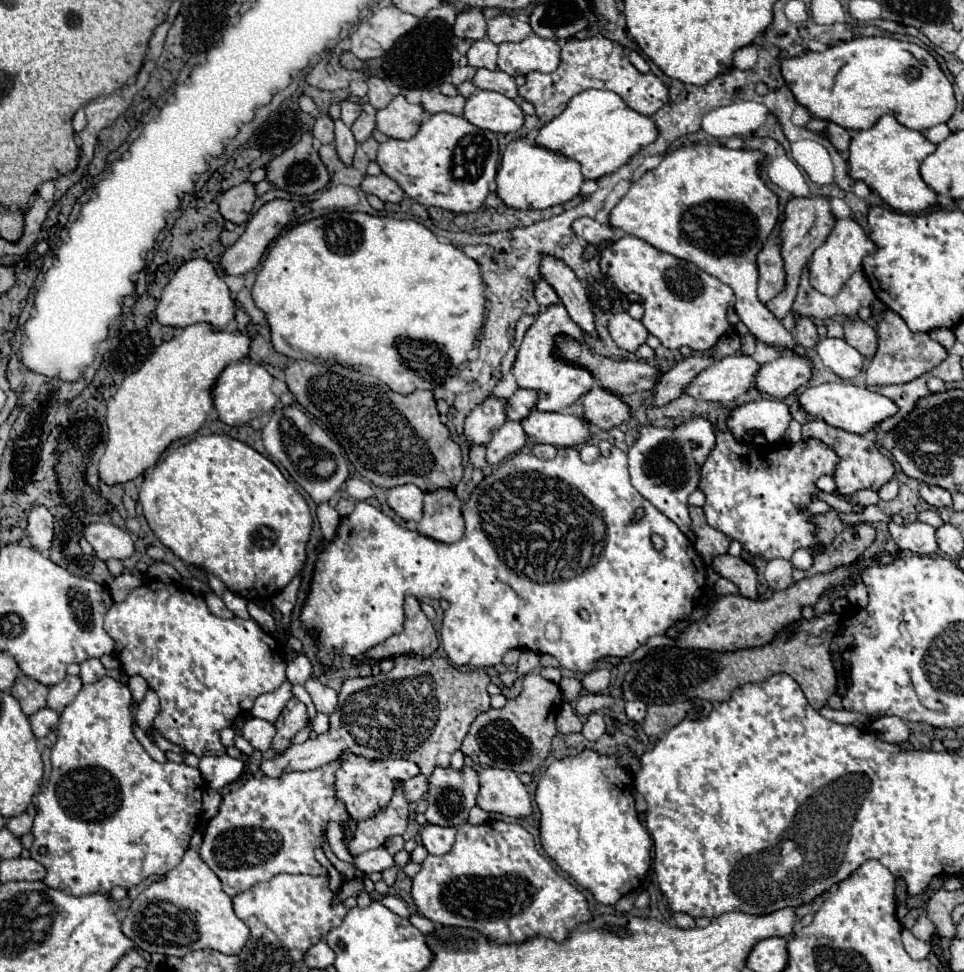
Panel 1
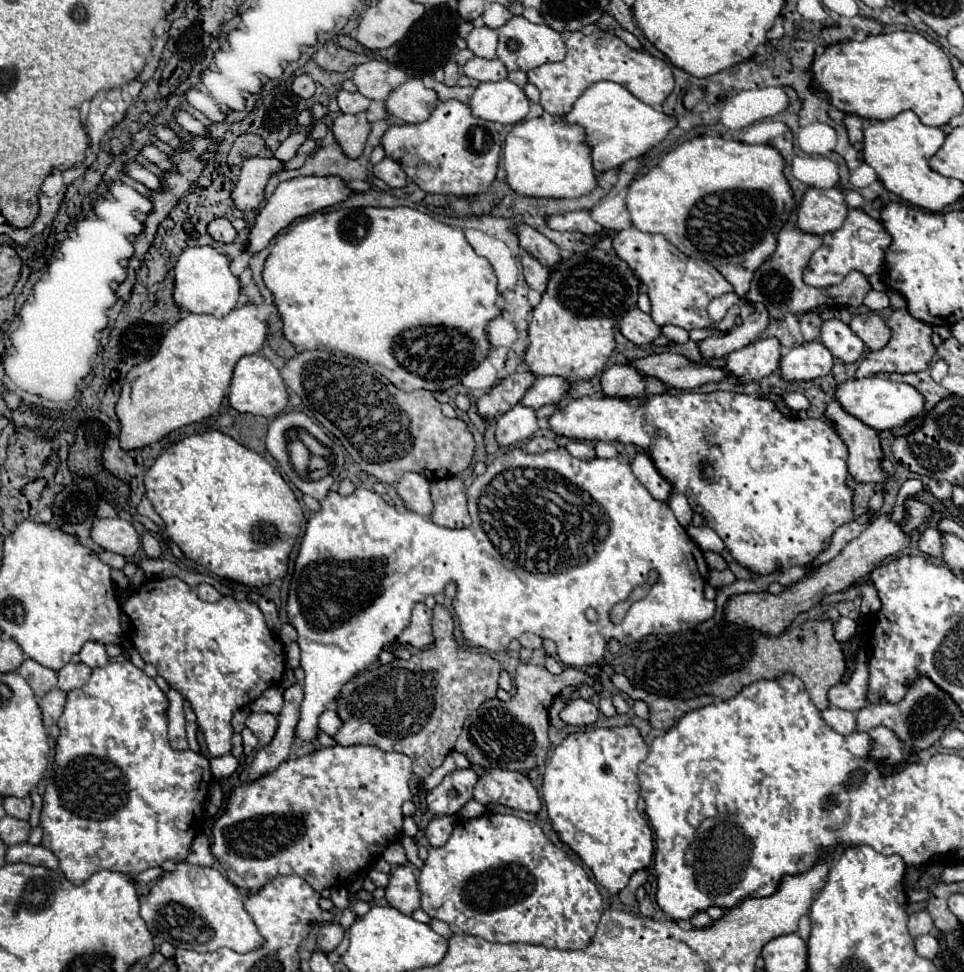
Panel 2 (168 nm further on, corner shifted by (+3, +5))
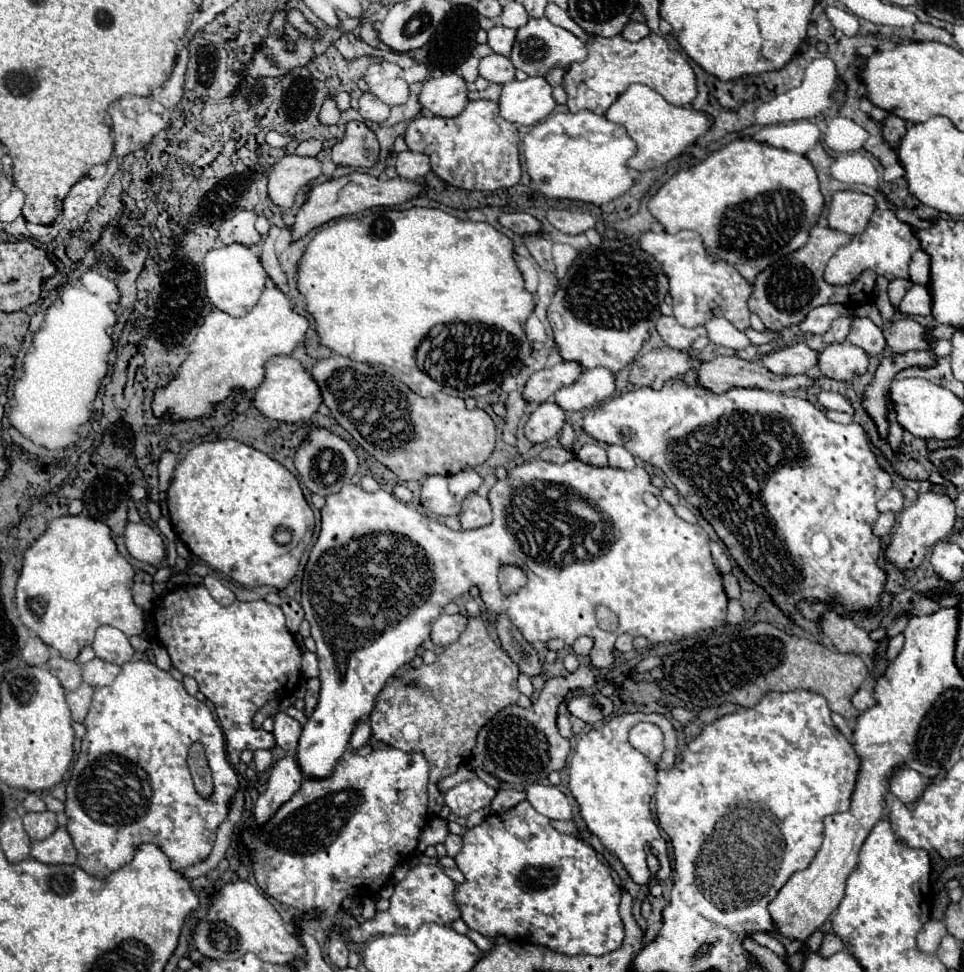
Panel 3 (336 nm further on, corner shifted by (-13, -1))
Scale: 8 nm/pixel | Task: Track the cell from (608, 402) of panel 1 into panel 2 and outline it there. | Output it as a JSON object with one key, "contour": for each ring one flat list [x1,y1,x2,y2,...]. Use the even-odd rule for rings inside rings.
{"contour":[[618,363,606,369,600,377,602,393,606,397,618,397,618,399,636,399,644,395,644,381,640,373,636,373,630,365]]}

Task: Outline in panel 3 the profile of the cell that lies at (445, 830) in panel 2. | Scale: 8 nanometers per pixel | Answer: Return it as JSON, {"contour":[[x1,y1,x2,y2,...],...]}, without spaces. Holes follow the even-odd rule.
{"contour":[[448,835,448,839,446,839,446,851,447,855,454,858,458,853,460,853,460,849,462,849,462,837,460,835]]}

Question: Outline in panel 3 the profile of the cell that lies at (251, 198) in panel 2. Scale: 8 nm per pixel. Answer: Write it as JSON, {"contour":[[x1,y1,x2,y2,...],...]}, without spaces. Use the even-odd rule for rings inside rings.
{"contour":[[286,155,274,165,274,169,268,177,270,199,276,205,288,209,288,207,292,207,296,193,304,185,318,179,320,175,322,175,322,163,318,161,318,157]]}

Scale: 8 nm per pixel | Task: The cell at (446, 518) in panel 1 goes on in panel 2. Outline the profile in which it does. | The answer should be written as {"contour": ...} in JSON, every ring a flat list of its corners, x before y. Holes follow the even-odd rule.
{"contour":[[446,477,434,481,430,487,434,511,432,521,440,527,462,529,470,525,470,515,466,507,466,487,458,477]]}

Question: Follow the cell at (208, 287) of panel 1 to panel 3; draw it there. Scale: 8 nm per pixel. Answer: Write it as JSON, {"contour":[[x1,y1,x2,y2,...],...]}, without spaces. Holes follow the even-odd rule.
{"contour":[[232,243,220,249,208,251,204,257,204,269,206,269,208,299,212,301,214,307,226,311,232,317,244,317,256,305,268,279,260,263,260,257,254,253,254,249,240,243]]}

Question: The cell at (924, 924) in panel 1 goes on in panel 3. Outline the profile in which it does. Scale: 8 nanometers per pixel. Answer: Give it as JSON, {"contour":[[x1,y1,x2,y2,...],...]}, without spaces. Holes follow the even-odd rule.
{"contour":[[934,919,926,921,918,933,918,949,922,953,936,953,938,945,946,933,948,931,946,931,944,921,934,921]]}

